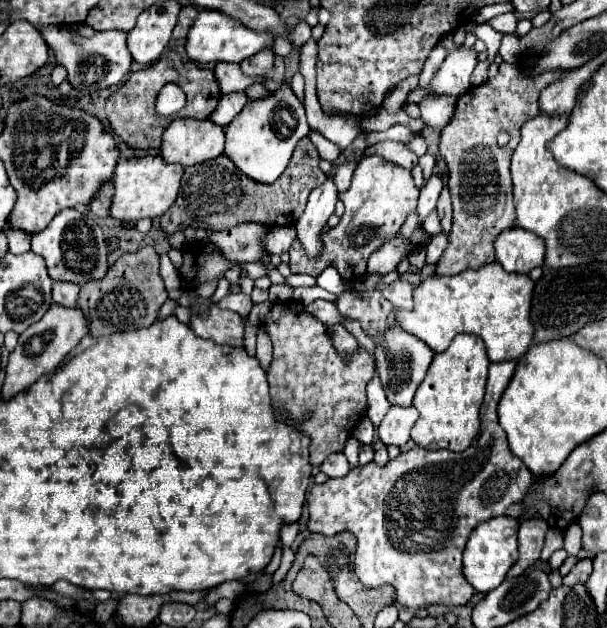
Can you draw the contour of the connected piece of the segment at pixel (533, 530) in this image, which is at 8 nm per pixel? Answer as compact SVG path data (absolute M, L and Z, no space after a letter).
M528 519L520 525L520 529L518 529L520 557L514 563L514 567L508 571L506 579L515 579L526 567L530 567L532 563L538 561L546 531L548 531L548 523L542 519Z

